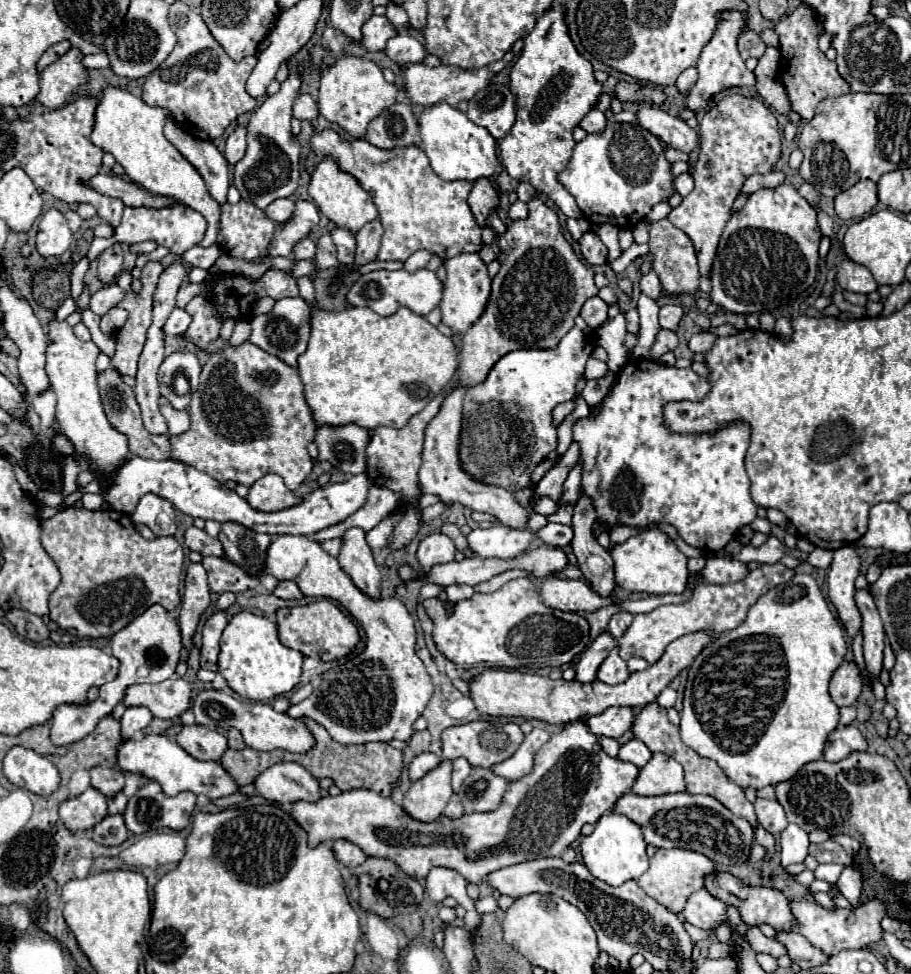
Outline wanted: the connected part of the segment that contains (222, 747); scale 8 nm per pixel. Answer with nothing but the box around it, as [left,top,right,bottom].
[175,724,227,760]

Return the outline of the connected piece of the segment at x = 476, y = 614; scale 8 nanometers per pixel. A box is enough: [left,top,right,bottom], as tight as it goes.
[423,578,589,668]

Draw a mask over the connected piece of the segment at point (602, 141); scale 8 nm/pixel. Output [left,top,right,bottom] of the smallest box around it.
[557,124,675,228]

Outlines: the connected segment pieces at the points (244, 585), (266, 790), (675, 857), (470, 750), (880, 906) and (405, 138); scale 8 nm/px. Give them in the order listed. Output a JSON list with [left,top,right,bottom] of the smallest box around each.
[[201,558,277,594],[255,762,325,802],[637,848,717,912],[441,722,525,768],[789,898,887,956],[365,104,421,148]]

